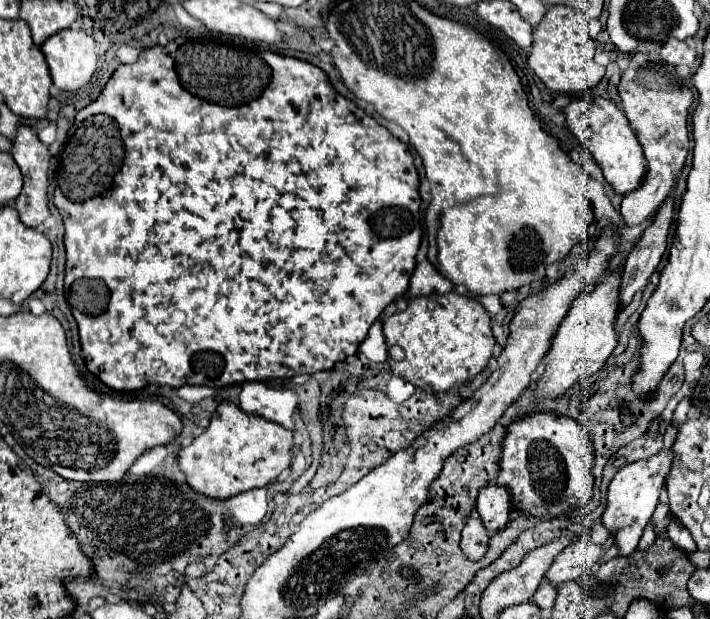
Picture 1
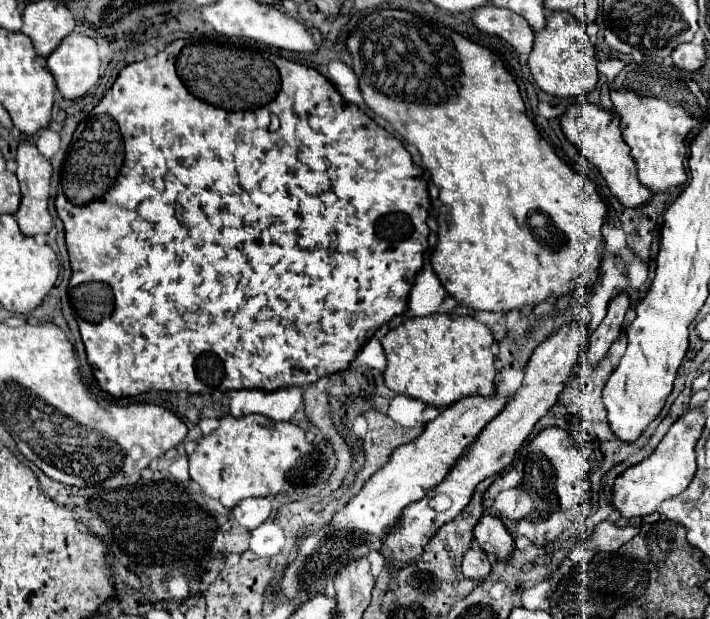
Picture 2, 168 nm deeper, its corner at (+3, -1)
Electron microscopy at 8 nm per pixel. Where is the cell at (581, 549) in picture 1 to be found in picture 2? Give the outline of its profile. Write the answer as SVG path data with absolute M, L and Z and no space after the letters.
M604 521L596 527L592 539L586 543L586 547L590 549L596 549L596 551L610 551L610 549L618 549L622 547L622 543L628 543L636 531L640 527L632 527L632 525L626 525L626 527L618 527L614 521Z

